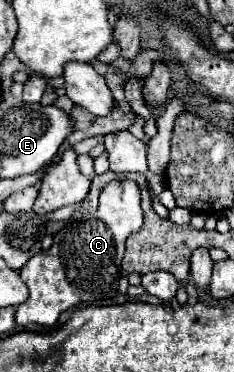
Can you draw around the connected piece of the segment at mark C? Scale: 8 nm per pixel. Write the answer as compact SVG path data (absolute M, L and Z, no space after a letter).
M130 179L112 181L102 189L100 199L102 199L102 205L98 207L96 213L86 213L86 215L82 215L78 219L68 221L64 225L64 229L54 235L54 245L48 251L42 251L42 253L34 255L20 269L20 277L28 285L30 297L28 297L26 303L22 303L16 309L16 323L18 325L28 325L28 323L54 325L58 321L58 317L70 307L76 307L80 303L104 305L104 301L118 295L118 281L120 281L120 265L122 265L122 257L124 257L124 243L132 233L140 231L140 227L144 225L144 217L142 217L142 209L140 209L140 187Z

